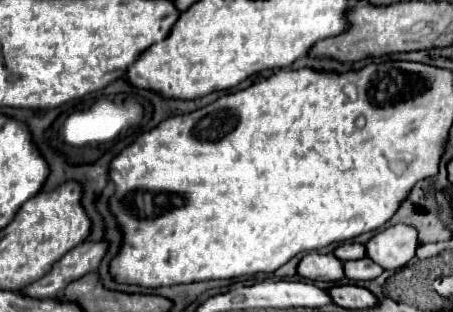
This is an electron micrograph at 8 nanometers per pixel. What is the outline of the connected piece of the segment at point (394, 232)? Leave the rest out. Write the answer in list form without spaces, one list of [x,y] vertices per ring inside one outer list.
[[[391,225],[365,243],[367,257],[383,269],[403,267],[419,247],[417,231],[409,225]]]

